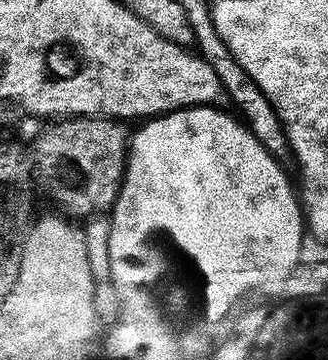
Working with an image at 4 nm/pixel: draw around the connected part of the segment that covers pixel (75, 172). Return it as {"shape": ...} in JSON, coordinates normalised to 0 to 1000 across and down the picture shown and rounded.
{"shape":[[[207,325],[143,347],[152,350],[119,375],[116,394],[98,411],[98,436],[113,467],[119,458],[140,489],[140,525],[155,553],[201,589],[192,594],[213,608],[250,608],[238,603],[293,589],[308,569],[345,572],[354,544],[348,522],[363,511],[378,469],[378,381],[372,392],[369,364],[348,358],[351,339],[308,325]]]}

